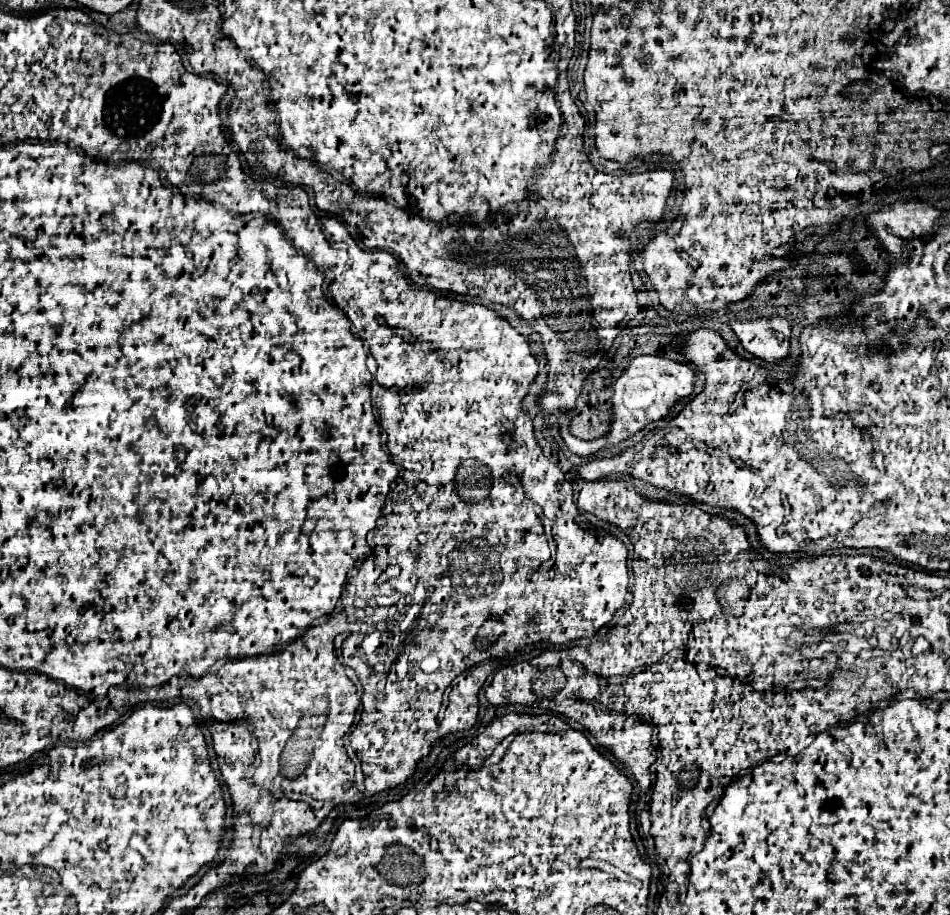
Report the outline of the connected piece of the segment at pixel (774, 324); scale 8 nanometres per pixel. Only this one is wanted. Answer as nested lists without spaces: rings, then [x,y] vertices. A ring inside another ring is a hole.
[[[756,318],[750,322],[738,322],[732,320],[730,322],[732,330],[736,332],[736,336],[740,338],[744,350],[748,350],[752,356],[764,360],[764,362],[780,362],[786,360],[790,356],[790,324],[784,318]]]

